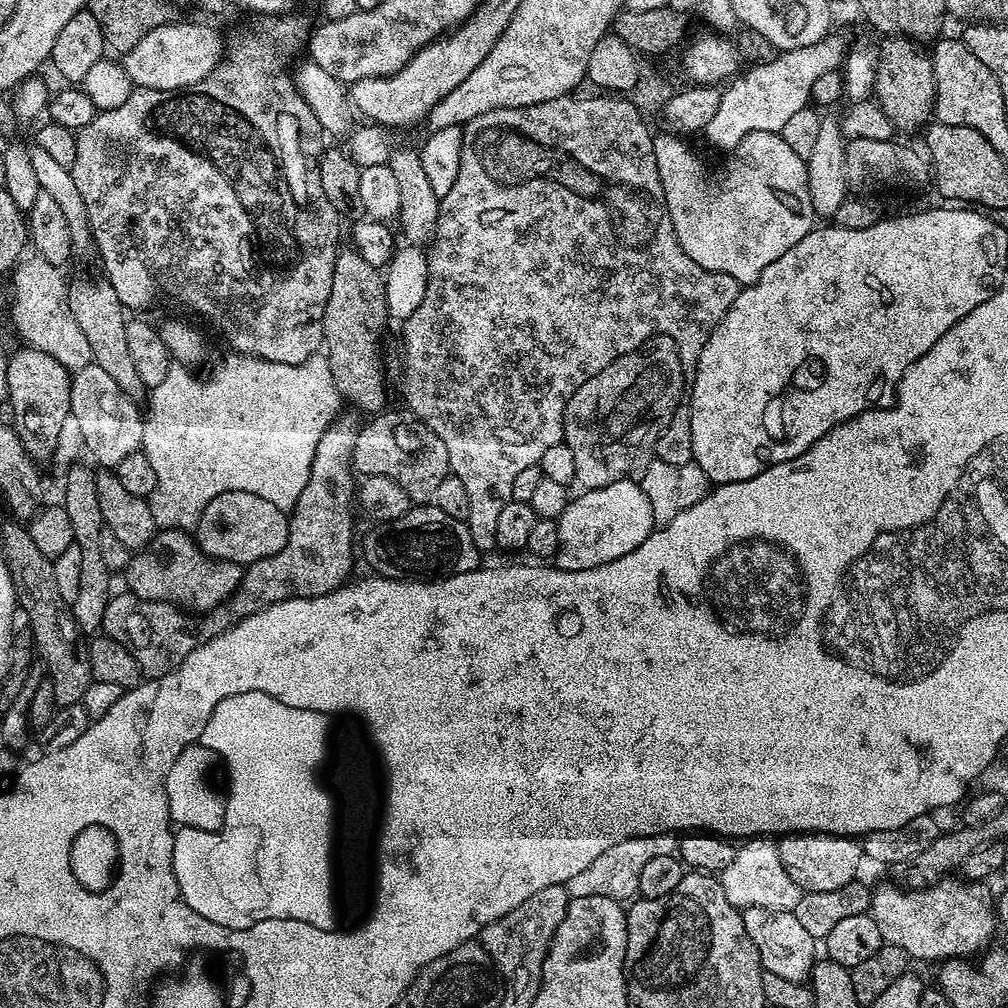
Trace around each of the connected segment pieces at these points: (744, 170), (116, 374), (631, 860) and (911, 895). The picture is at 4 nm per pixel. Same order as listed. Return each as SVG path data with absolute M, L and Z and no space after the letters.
M752 132L737 148L727 153L728 161L720 172L711 176L708 168L688 149L680 136L657 135L652 141L652 153L658 166L658 178L662 182L664 201L678 234L678 242L698 266L718 274L730 274L741 286L753 284L777 258L782 258L790 246L795 246L812 231L817 219L815 210L808 202L808 169L802 166L802 158L782 142L779 134Z
M106 278L100 280L72 280L68 285L68 301L70 302L70 314L74 322L78 322L86 342L90 342L90 350L95 364L102 366L114 382L130 397L139 401L145 395L146 389L142 378L138 376L138 369L134 367L134 361L130 355L130 349L126 343L126 309L123 302L114 294L114 286Z
M672 834L626 838L626 842L618 842L610 846L610 850L598 854L598 858L594 858L594 862L586 866L586 870L581 870L579 874L574 874L574 878L568 880L566 887L569 897L577 900L597 896L621 902L631 901L638 893L638 877L642 874L646 862L650 862L653 858L671 856L677 848L677 837Z
M945 878L938 884L919 890L895 888L892 884L884 884L880 889L875 889L872 892L870 915L874 918L874 922L878 922L878 931L882 934L884 944L898 946L913 961L936 960L935 962L943 962L953 958L972 958L981 950L987 949L993 943L992 931L996 932L998 928L993 893L988 893L984 889L987 887L983 883L969 882L963 878L951 879Z

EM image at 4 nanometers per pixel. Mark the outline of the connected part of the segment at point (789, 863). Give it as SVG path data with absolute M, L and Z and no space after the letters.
M825 832L785 834L779 837L776 849L782 858L782 866L786 866L786 874L790 874L790 878L794 878L804 892L838 890L838 886L846 886L851 880L857 879L856 871L862 863L861 845L855 839L828 836Z

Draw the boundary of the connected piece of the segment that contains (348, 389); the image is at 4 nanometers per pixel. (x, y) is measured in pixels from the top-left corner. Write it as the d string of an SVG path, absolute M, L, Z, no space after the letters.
M344 247L337 251L334 258L334 282L330 282L330 298L326 298L324 311L322 352L328 357L330 374L341 397L367 414L376 414L385 407L384 388L380 385L380 372L376 369L376 343L380 340L380 327L390 320L384 277L381 269L370 266L370 262L366 262L366 258L362 258L355 248Z

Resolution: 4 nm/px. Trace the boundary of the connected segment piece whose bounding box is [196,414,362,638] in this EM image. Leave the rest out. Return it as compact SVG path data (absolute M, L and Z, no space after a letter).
M341 414L333 420L327 430L318 438L318 450L314 454L314 462L310 466L310 476L302 494L298 494L298 502L288 517L288 537L286 546L278 550L270 558L262 558L258 562L247 565L244 577L234 590L230 599L224 601L219 608L213 608L206 618L200 618L196 624L196 632L200 638L209 633L225 632L227 628L245 620L248 616L258 614L258 610L266 610L266 606L274 606L274 602L282 602L290 598L314 598L325 596L338 590L343 584L349 583L352 572L352 508L354 512L354 469L352 466L352 451L356 441L356 433L362 427L361 421L354 417Z

